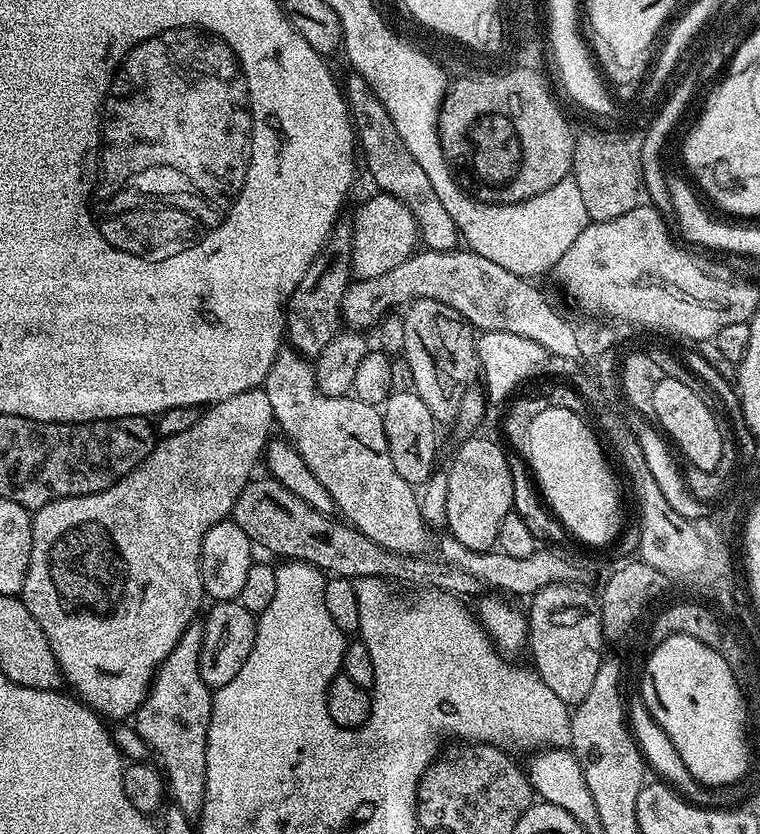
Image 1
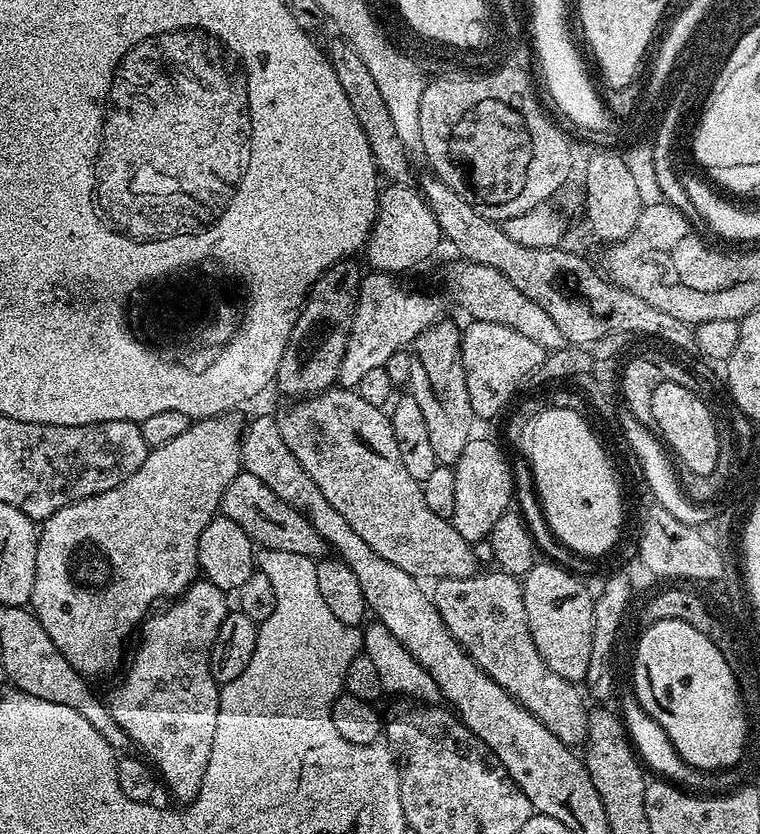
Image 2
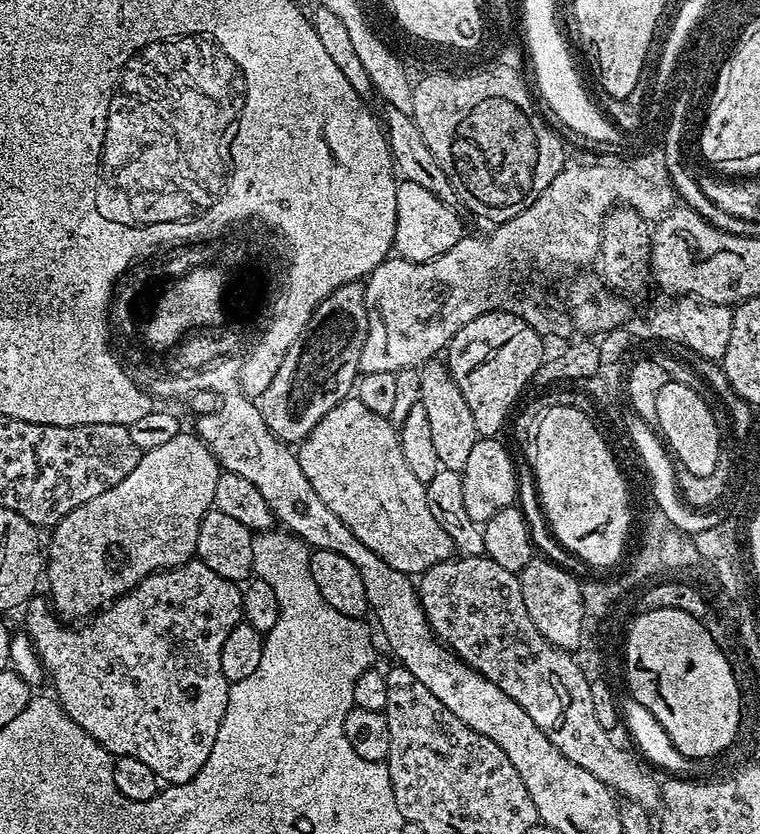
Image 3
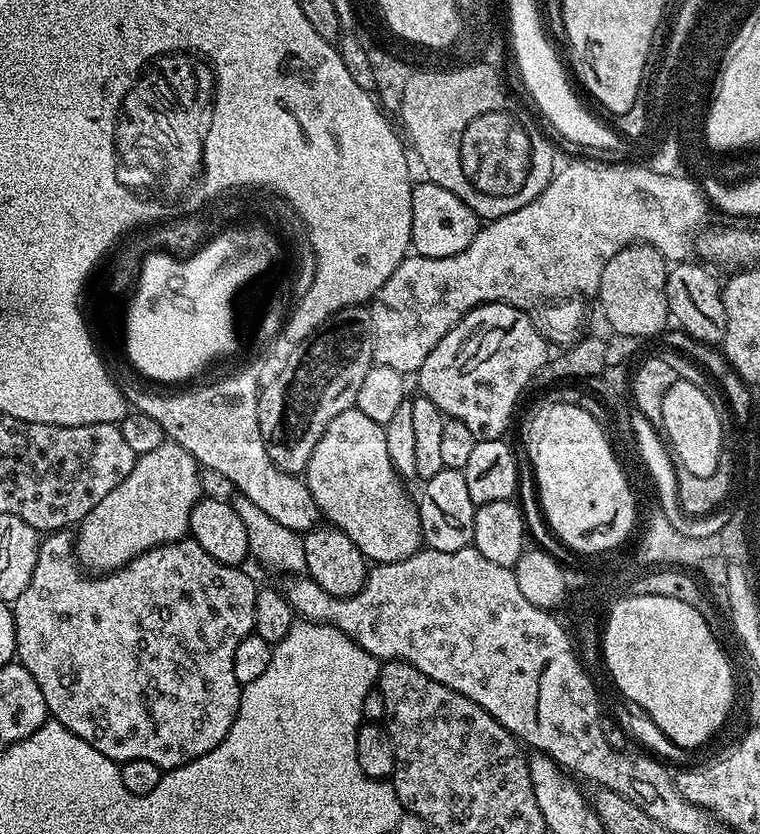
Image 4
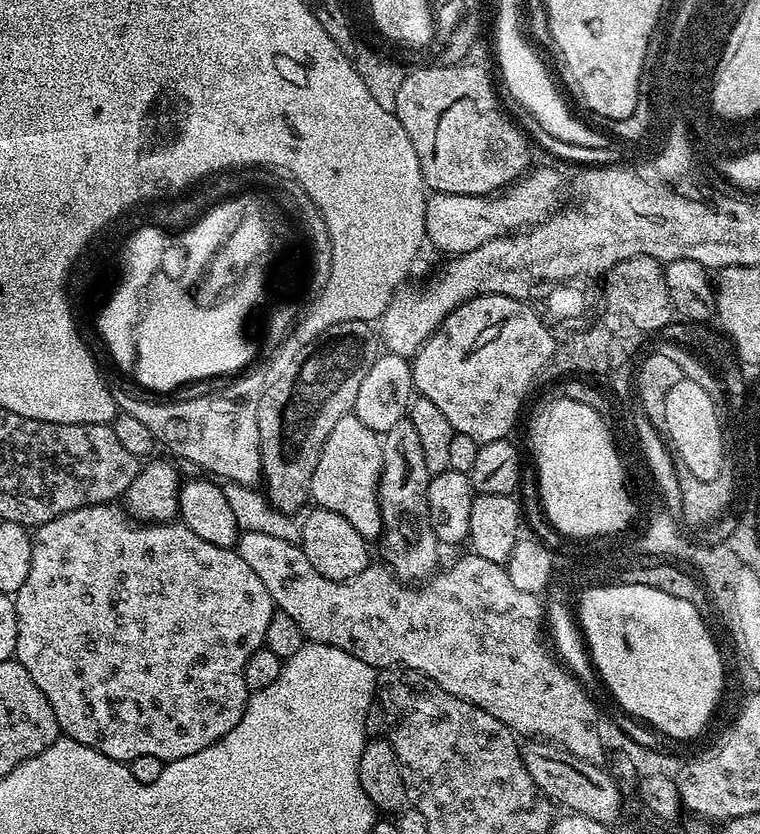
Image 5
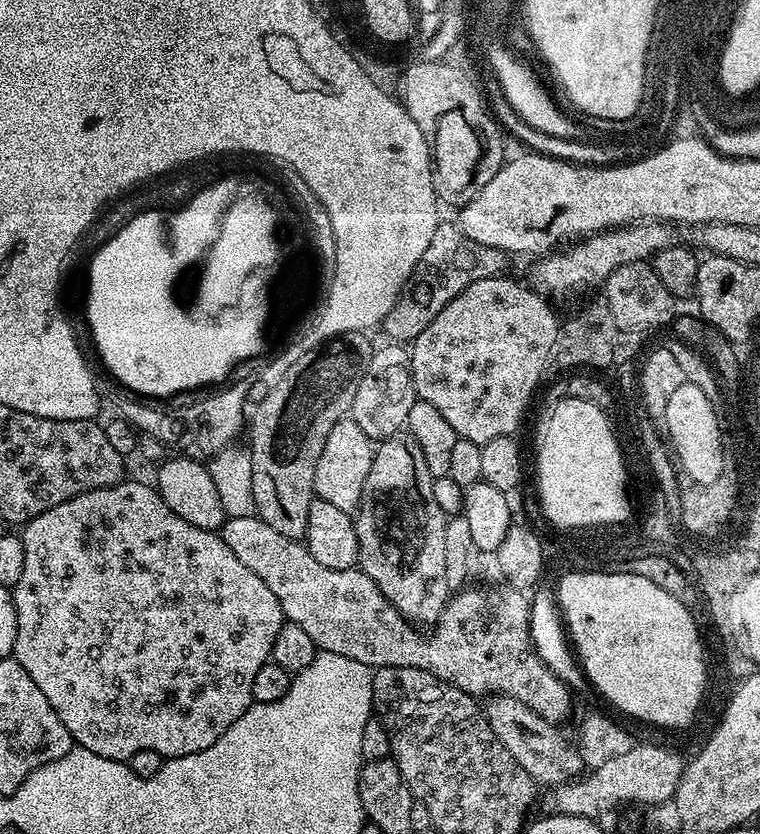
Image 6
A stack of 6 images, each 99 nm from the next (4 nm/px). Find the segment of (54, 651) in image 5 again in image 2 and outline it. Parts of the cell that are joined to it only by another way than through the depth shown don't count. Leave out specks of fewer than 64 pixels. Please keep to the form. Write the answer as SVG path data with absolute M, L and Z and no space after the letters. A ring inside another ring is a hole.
M203 578L193 580L188 591L175 597L167 606L153 611L145 619L142 625L144 641L137 646L128 673L121 678L112 697L107 697L106 700L115 721L128 732L133 745L145 752L143 755L162 780L164 775L173 798L181 800L179 803L184 806L198 798L198 790L202 790L202 782L210 762L210 750L216 745L214 734L218 730L221 685L210 674L210 654L214 638L218 638L218 630L229 611L229 597L221 588Z

